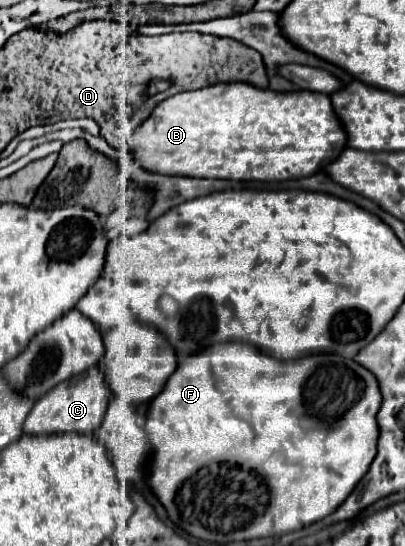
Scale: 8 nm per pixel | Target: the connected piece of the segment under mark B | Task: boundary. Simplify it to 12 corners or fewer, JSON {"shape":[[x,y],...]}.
{"shape":[[207,86],[131,136],[163,176],[283,182],[347,144],[331,98]]}

